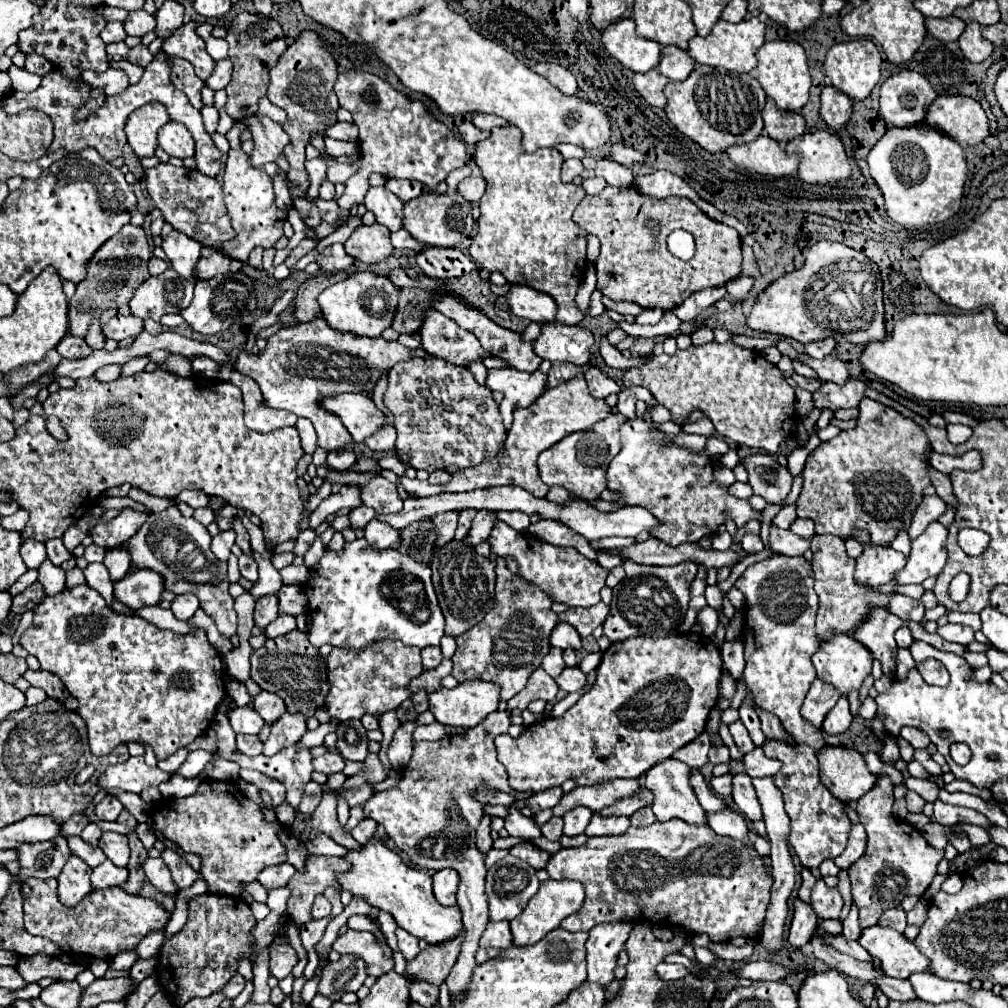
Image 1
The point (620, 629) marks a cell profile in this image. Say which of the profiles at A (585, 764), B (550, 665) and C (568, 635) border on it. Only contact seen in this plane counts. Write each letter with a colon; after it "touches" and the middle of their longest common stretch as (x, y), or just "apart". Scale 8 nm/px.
A: touches (645, 636)
B: apart
C: apart

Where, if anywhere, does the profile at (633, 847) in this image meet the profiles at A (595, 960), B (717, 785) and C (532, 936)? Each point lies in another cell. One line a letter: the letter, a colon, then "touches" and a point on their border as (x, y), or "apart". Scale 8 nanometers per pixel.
A: touches (612, 922)
B: apart
C: touches (571, 880)

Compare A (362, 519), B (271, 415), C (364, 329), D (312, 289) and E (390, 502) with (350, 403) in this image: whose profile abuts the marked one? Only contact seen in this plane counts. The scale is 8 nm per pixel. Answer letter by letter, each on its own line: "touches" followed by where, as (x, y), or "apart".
A: apart
B: apart
C: apart
D: apart
E: apart

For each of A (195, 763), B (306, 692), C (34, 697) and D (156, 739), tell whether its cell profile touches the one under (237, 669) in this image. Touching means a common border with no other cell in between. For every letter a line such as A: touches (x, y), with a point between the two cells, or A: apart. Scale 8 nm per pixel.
A: apart
B: touches (250, 664)
C: apart
D: touches (223, 666)

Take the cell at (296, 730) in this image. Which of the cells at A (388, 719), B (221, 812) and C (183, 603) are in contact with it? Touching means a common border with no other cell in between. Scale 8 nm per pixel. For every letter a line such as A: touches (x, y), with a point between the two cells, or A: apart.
A: apart
B: apart
C: apart

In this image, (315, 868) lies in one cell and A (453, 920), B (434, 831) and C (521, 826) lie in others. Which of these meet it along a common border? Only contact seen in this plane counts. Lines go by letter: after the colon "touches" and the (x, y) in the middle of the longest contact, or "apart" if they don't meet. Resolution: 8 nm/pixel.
A: touches (343, 872)
B: apart
C: apart

